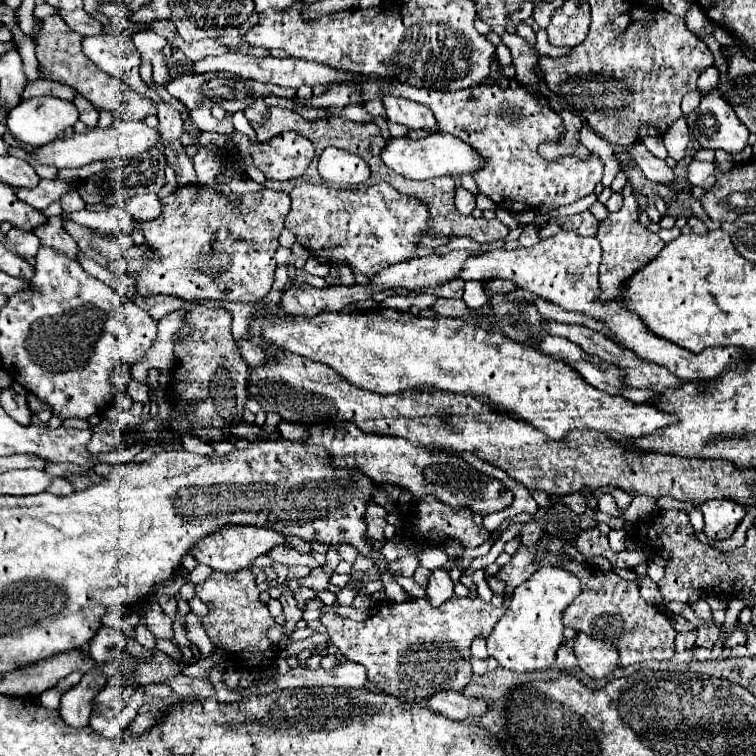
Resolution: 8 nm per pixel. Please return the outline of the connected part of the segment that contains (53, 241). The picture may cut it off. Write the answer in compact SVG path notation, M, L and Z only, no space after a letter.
M47 216L47 222L37 226L35 234L41 238L43 246L57 248L71 258L77 256L77 242L67 234L61 216Z

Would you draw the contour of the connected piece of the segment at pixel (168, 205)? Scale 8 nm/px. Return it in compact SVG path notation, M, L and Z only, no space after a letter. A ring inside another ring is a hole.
M187 186L179 192L167 196L161 200L165 208L165 216L157 218L153 222L141 224L135 222L135 228L141 226L145 244L149 246L153 258L147 260L145 268L137 274L133 274L135 290L141 296L149 294L169 294L177 296L181 300L189 302L201 302L201 300L227 300L227 302L257 302L263 300L275 278L275 250L279 248L279 234L283 230L285 216L289 214L289 196L285 192L277 190L259 190L249 192L249 200L241 204L241 208L247 210L233 210L223 194L207 194L199 192L201 186Z

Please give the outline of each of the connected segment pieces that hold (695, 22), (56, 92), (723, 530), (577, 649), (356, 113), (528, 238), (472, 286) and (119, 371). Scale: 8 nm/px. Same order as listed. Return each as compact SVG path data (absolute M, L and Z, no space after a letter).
M691 2L689 10L685 12L685 26L689 32L693 32L701 40L705 40L709 36L709 34L705 34L705 14L701 12L701 8L695 2Z
M39 78L39 80L27 82L27 88L21 92L21 100L33 98L33 96L57 96L57 98L73 100L75 92L73 92L73 88L69 88L69 86L63 86L63 84L57 84L57 82Z
M721 498L721 500L713 500L713 502L703 502L701 512L705 516L703 532L707 536L725 540L733 534L733 530L743 520L747 510L745 510L745 506L737 506L737 502L725 502L725 498Z
M577 634L573 652L579 668L591 678L603 678L617 668L617 650L609 642L595 640L589 634Z
M347 106L347 108L329 108L327 110L329 114L337 114L337 117L347 118L347 120L353 120L353 122L369 122L369 114L365 112L363 106Z
M527 224L527 226L523 228L523 234L519 236L519 244L521 244L523 248L533 248L539 240L541 240L541 238L539 238L539 234L537 234L537 230L535 230L533 224Z
M467 281L465 283L462 299L472 310L479 310L488 301L482 284L479 281Z
M119 364L119 366L115 368L111 380L113 380L113 384L115 384L117 394L125 394L127 384L129 384L129 380L131 380L131 370L129 370L129 366L127 366L127 364Z

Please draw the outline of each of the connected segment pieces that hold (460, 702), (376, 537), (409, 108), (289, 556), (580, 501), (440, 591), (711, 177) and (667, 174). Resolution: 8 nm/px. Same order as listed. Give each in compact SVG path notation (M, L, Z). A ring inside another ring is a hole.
M443 690L443 692L435 692L433 696L423 700L425 708L439 712L447 718L453 720L479 720L479 716L483 716L487 712L487 702L477 700L477 698L465 698L455 690Z
M369 502L367 506L367 514L365 514L365 524L367 524L367 536L373 542L387 542L387 536L385 536L385 526L389 524L387 522L387 510L375 502Z
M389 96L389 98L383 98L383 106L387 110L387 120L389 122L403 124L403 126L407 126L411 130L429 128L429 130L437 132L437 122L435 122L433 112L427 106L419 104L419 102Z
M287 544L275 546L267 556L269 556L271 560L281 562L281 564L287 564L287 566L297 566L297 564L305 564L305 566L309 566L309 568L317 568L317 566L319 566L309 554L297 552L295 548L291 548L291 546L287 546Z
M563 494L563 496L559 496L559 500L577 514L585 514L585 510L587 510L587 500L581 494L569 494L569 496Z
M433 570L431 578L429 578L429 586L427 586L427 598L429 604L433 608L441 606L443 602L447 602L453 596L453 580L449 578L449 574L445 570Z
M691 162L687 170L687 182L691 188L709 190L715 184L715 170L713 162Z
M641 142L627 146L627 154L631 156L631 160L643 170L643 174L651 180L651 182L659 182L659 184L669 184L675 174L671 168L667 168L665 160L655 158Z

